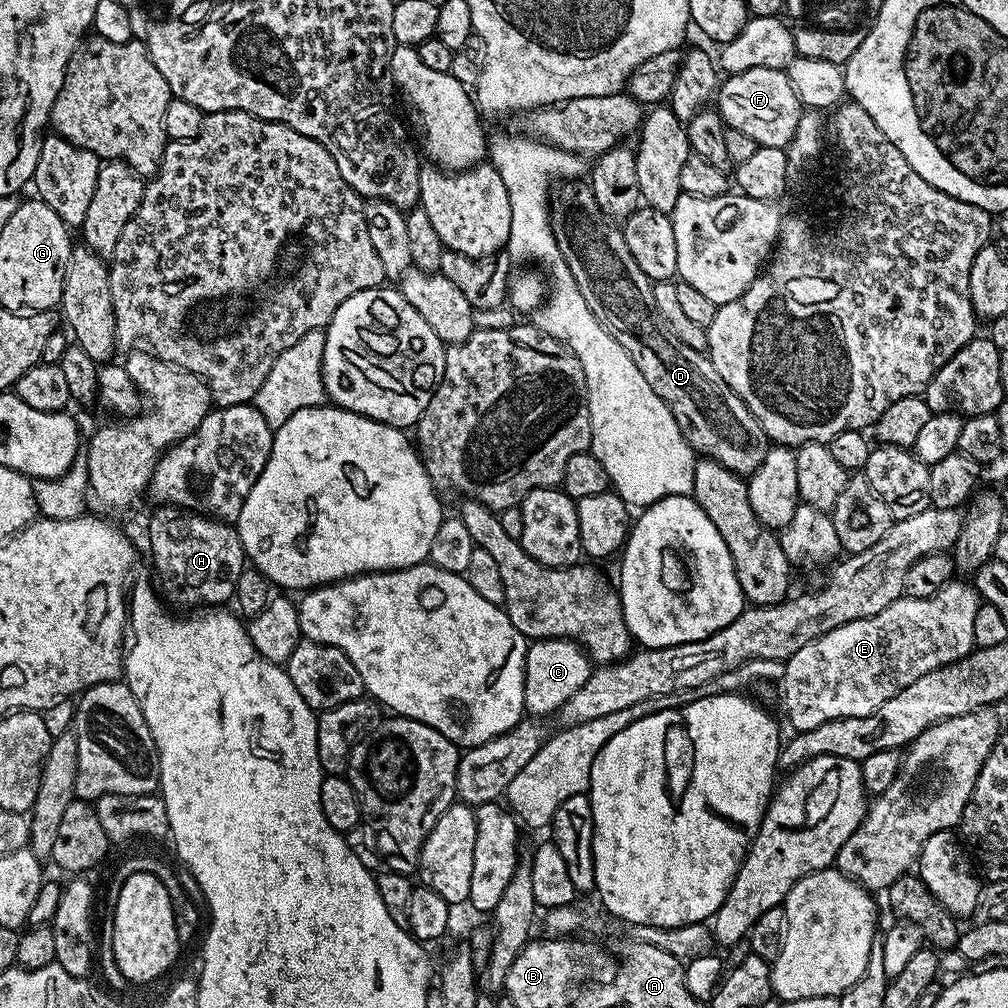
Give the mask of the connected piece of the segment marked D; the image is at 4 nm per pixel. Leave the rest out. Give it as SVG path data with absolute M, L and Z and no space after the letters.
M564 182L551 193L550 207L548 209L548 221L552 224L552 233L558 242L558 250L570 266L570 274L574 274L574 282L578 282L578 290L582 298L586 298L586 306L598 318L598 322L610 335L630 354L634 366L642 370L642 378L650 382L650 390L666 402L670 414L674 414L674 422L684 435L684 441L692 447L692 451L701 457L718 462L726 466L726 470L735 472L738 476L745 478L752 475L758 466L764 464L764 459L770 447L768 435L764 432L764 427L754 418L754 414L722 382L722 374L714 370L712 361L708 359L704 352L690 350L666 326L666 322L654 308L654 298L652 297L653 281L648 279L646 274L634 262L630 250L626 247L626 238L623 231L613 221L598 210L598 202L594 202L594 194L591 187L584 182Z

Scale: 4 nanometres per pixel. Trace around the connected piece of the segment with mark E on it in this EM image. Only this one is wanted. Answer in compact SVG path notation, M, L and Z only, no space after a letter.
M953 582L942 586L942 590L930 598L904 596L870 618L846 622L846 626L824 632L814 638L814 642L806 642L802 650L784 661L784 712L793 729L805 732L822 726L822 722L874 714L882 702L890 702L898 690L906 690L906 686L918 682L922 674L930 674L930 670L938 670L968 655L974 648L974 614L978 614L981 603L971 583Z

